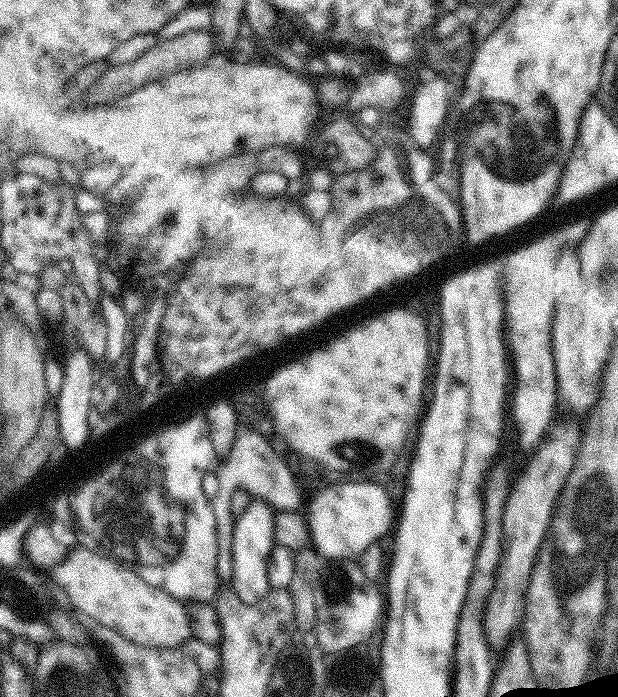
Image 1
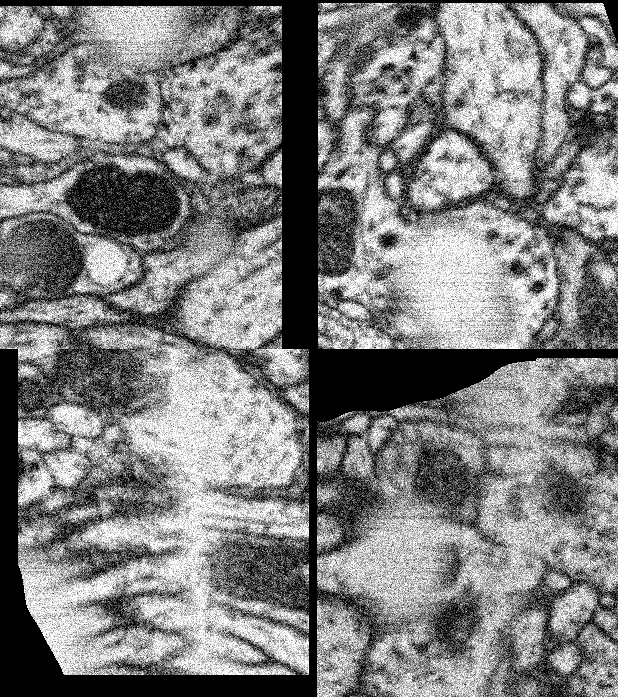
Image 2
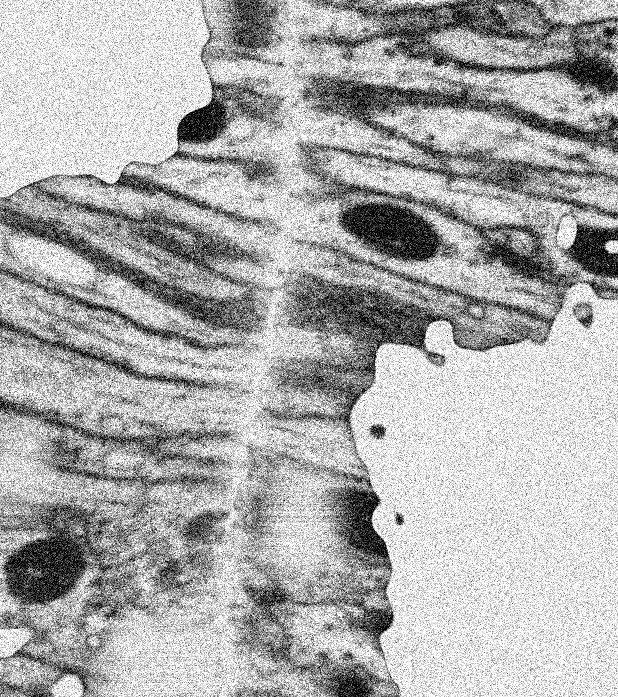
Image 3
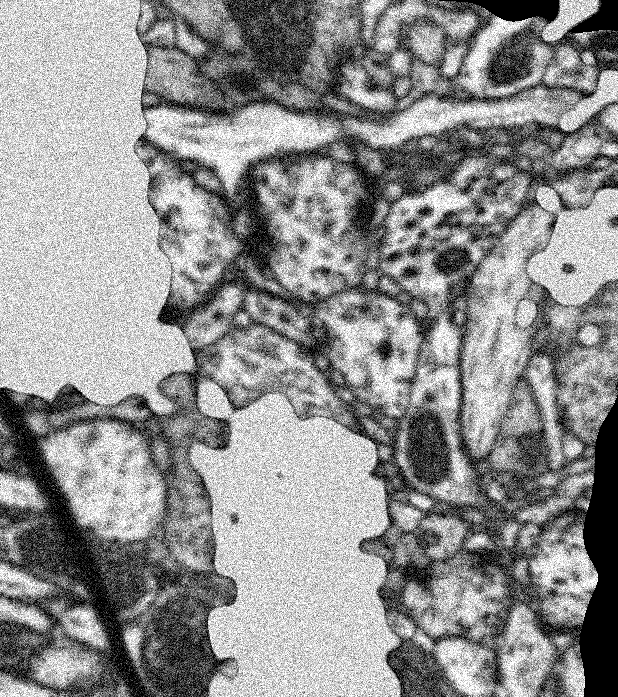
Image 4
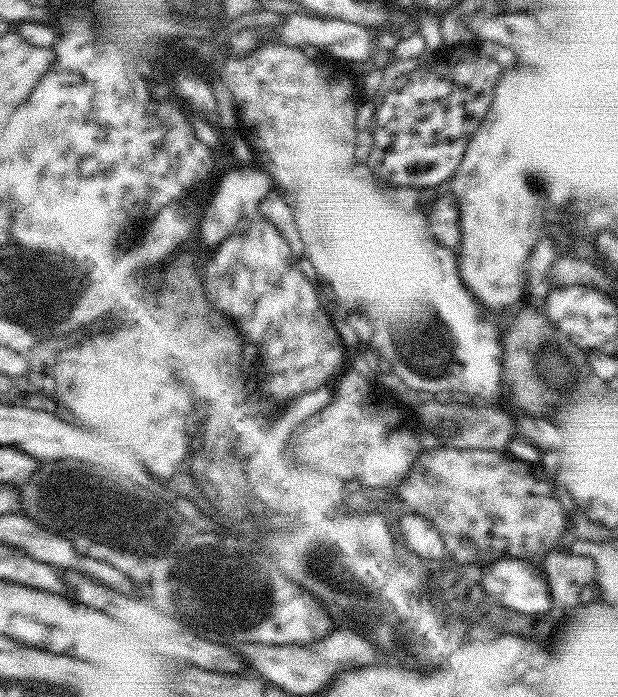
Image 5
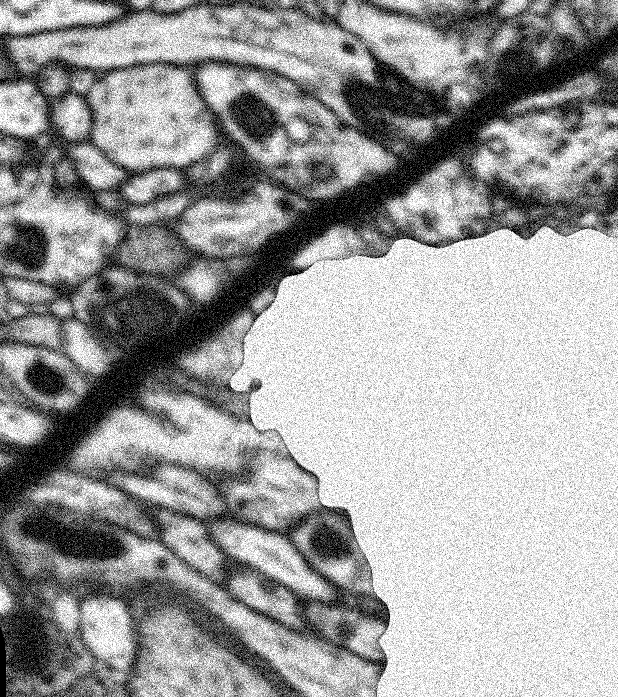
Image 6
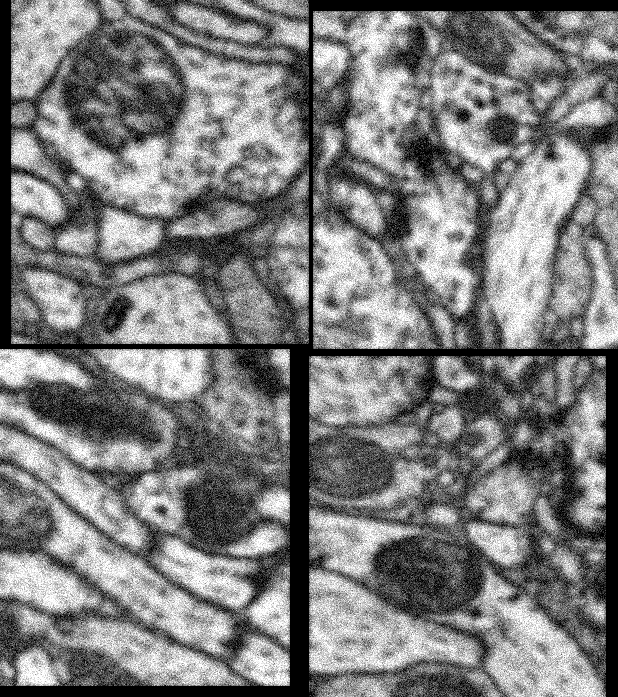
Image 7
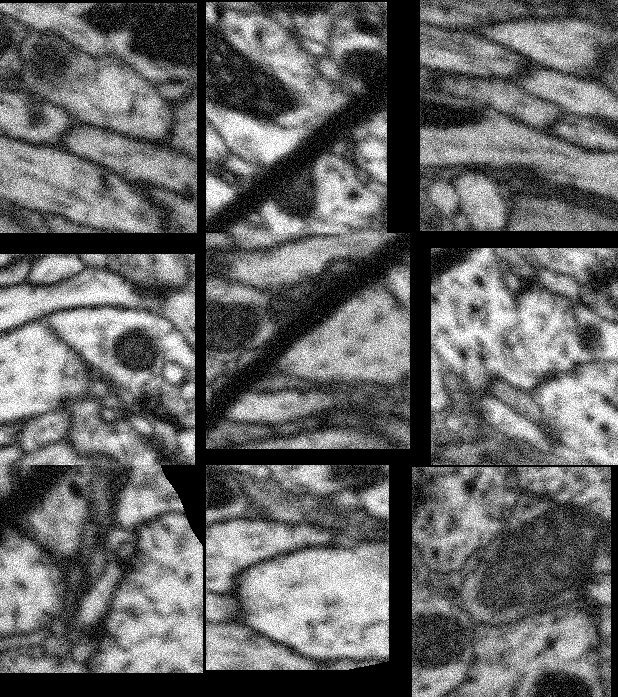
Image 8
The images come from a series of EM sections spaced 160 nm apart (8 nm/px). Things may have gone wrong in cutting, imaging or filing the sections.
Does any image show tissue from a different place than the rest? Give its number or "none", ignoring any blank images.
3

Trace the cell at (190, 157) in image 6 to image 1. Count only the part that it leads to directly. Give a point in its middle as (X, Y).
(109, 591)

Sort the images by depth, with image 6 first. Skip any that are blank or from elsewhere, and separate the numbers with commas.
6, 8, 2, 5, 4, 7, 1

